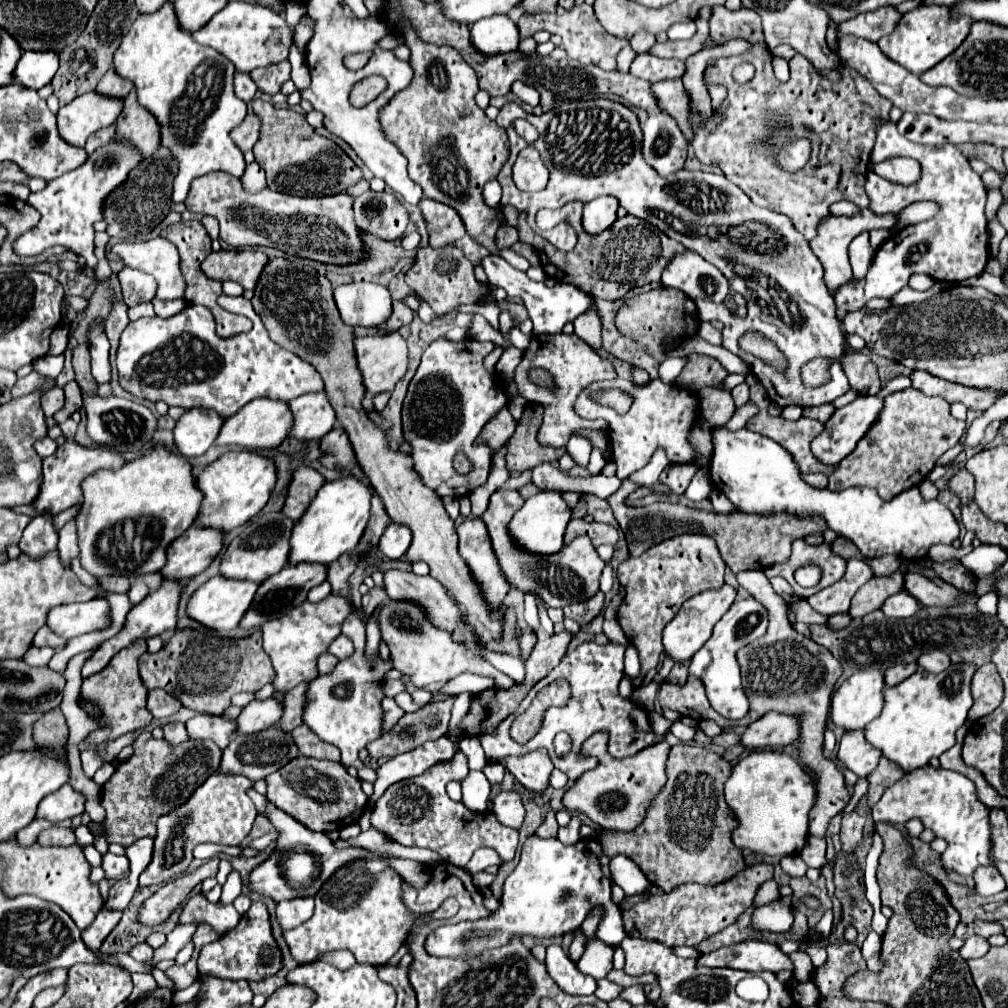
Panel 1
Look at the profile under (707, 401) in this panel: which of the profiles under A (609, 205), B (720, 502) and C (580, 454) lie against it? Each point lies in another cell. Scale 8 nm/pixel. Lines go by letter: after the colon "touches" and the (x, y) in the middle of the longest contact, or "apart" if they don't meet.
A: apart
B: apart
C: apart

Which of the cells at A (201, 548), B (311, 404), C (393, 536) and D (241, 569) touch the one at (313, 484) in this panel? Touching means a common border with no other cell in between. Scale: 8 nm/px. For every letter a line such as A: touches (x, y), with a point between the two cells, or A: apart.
A: apart
B: apart
C: apart
D: touches (287, 517)

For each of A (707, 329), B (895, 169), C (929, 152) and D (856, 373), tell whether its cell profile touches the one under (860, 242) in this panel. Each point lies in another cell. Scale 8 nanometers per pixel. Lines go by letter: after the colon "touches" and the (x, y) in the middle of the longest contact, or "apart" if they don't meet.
A: apart
B: apart
C: touches (867, 270)
D: apart

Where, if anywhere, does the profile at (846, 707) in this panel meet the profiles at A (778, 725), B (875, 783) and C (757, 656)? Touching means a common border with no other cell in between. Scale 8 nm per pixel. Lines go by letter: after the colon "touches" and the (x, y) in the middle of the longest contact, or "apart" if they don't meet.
A: apart
B: apart
C: touches (829, 704)

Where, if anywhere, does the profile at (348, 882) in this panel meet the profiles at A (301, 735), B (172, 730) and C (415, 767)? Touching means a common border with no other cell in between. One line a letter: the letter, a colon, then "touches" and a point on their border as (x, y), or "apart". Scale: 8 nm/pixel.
A: apart
B: apart
C: apart

